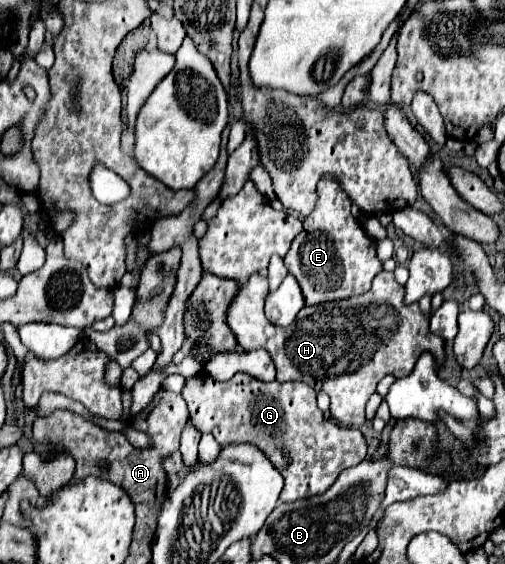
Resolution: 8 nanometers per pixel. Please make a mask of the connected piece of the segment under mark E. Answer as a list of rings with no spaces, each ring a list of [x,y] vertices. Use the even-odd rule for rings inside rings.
[[[324,177],[318,183],[316,209],[304,219],[302,233],[292,241],[292,247],[284,257],[288,271],[302,287],[306,305],[362,295],[370,289],[372,279],[382,271],[376,241],[368,237],[360,221],[354,219],[350,205],[350,197],[338,187],[338,183]]]

